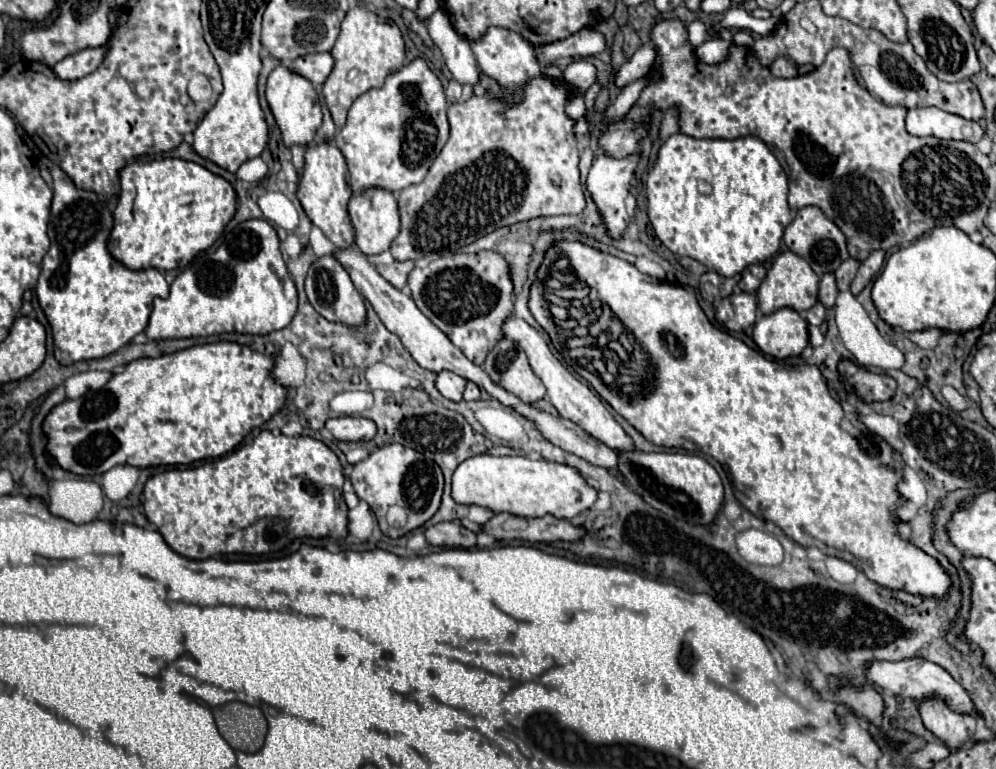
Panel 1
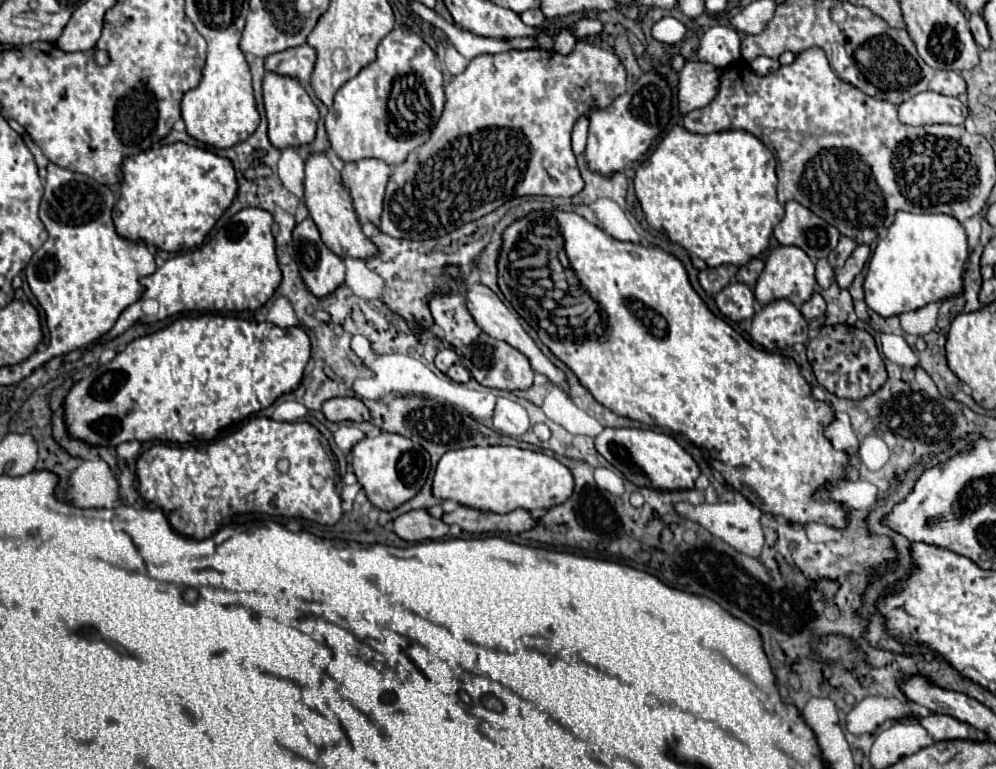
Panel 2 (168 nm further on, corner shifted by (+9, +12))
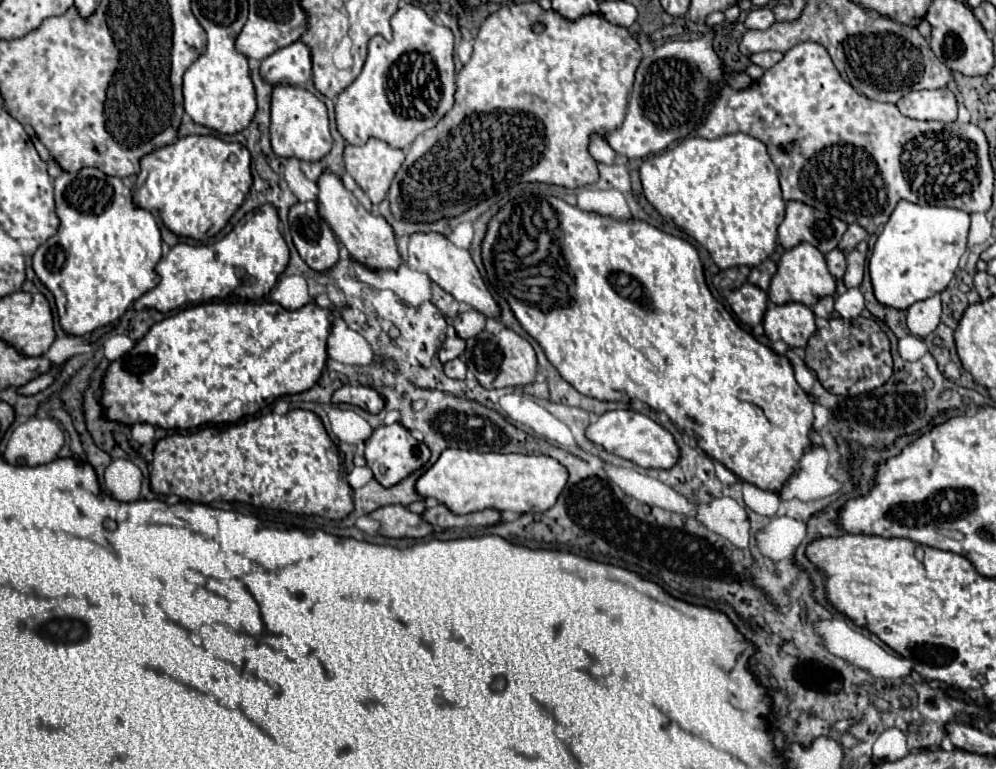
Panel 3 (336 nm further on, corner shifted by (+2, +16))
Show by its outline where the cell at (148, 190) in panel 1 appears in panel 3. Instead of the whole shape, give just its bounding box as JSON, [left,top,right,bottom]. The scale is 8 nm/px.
[134,136,252,242]

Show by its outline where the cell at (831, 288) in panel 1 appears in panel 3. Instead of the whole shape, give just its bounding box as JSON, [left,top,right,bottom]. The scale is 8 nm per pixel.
[826,248,846,278]

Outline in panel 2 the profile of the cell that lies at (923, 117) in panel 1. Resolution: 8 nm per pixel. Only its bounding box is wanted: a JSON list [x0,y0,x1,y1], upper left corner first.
[899,92,967,126]

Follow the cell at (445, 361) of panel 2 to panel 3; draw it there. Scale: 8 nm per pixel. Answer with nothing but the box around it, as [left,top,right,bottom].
[438,334,464,364]

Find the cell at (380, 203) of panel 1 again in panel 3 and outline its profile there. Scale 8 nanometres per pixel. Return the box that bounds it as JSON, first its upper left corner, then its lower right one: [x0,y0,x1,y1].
[344,138,402,204]

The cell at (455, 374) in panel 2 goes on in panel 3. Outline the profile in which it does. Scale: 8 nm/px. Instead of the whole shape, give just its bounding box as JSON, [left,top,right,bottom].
[444,358,466,380]

